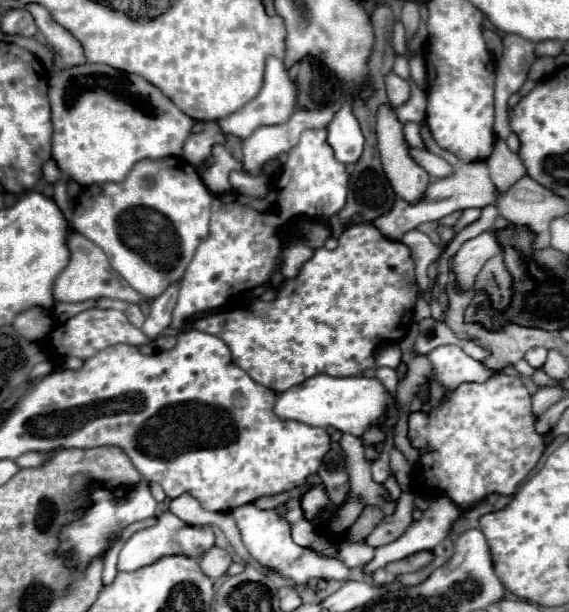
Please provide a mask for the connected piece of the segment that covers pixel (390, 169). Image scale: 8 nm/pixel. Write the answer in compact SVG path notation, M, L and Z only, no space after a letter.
M389 105L379 107L377 111L377 149L379 149L379 157L381 157L381 165L385 171L385 177L389 179L395 195L399 199L405 199L407 203L415 205L417 201L421 201L421 197L425 197L425 189L431 183L431 177L425 173L425 169L421 169L407 153L407 141L403 137L403 123L397 121L395 117L395 109Z

